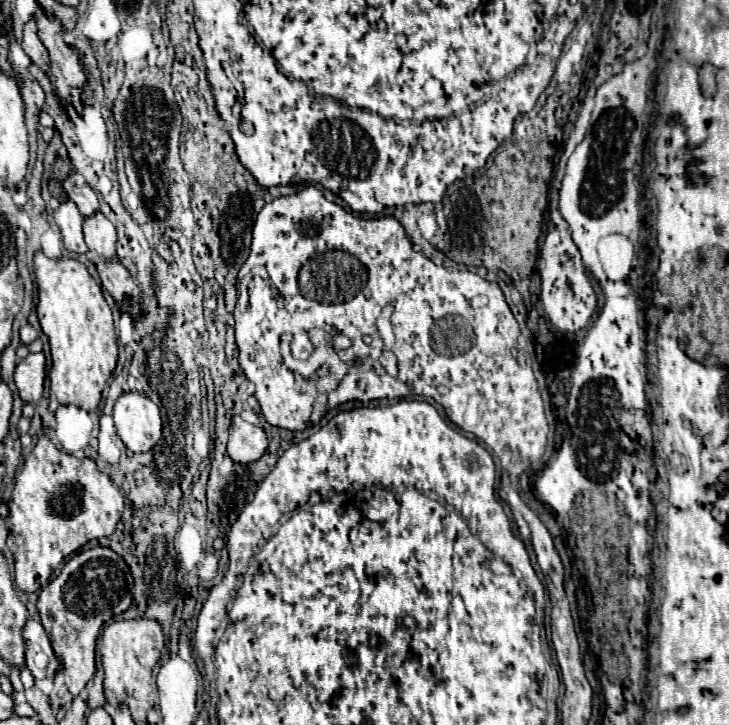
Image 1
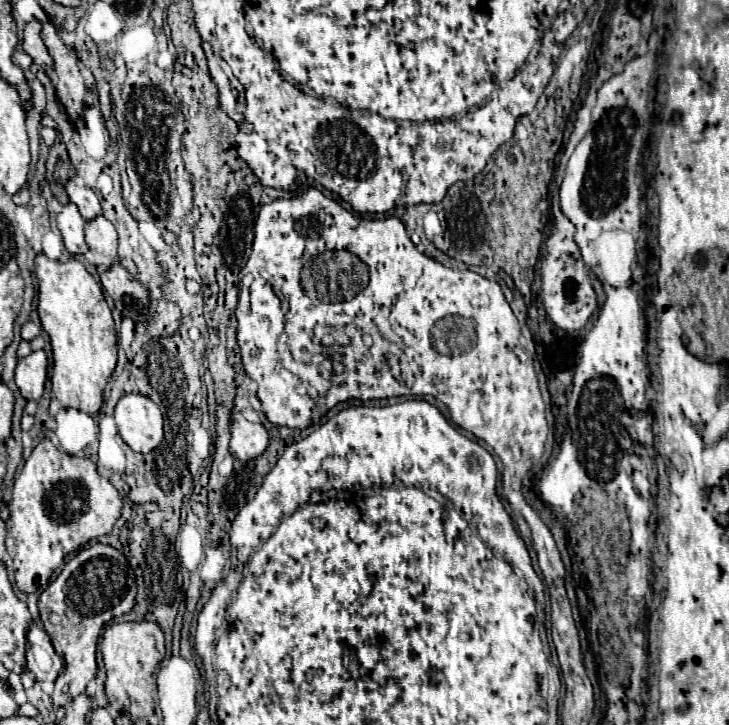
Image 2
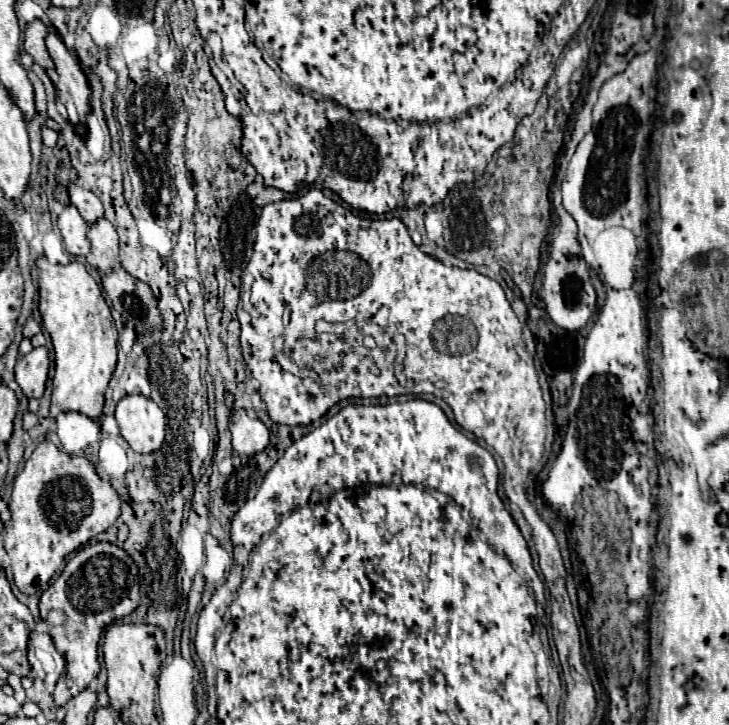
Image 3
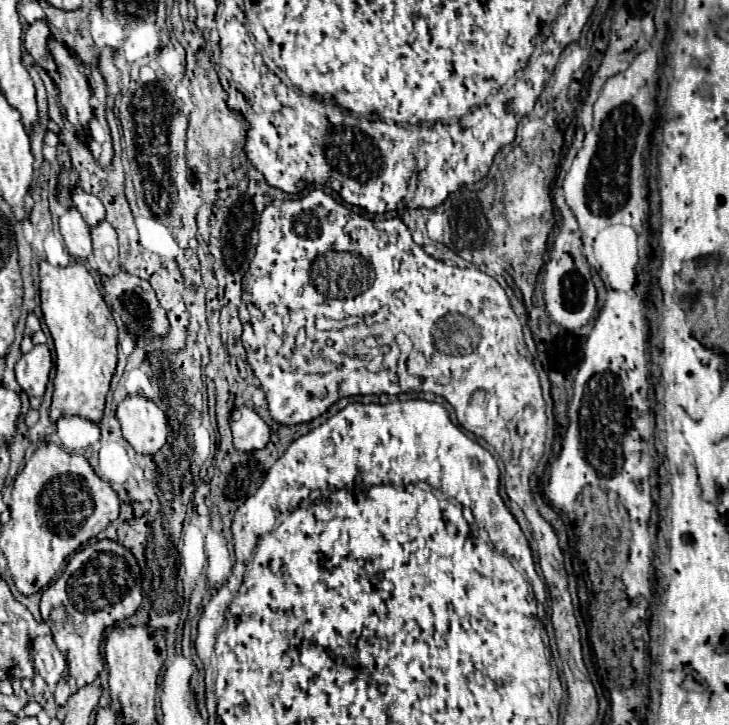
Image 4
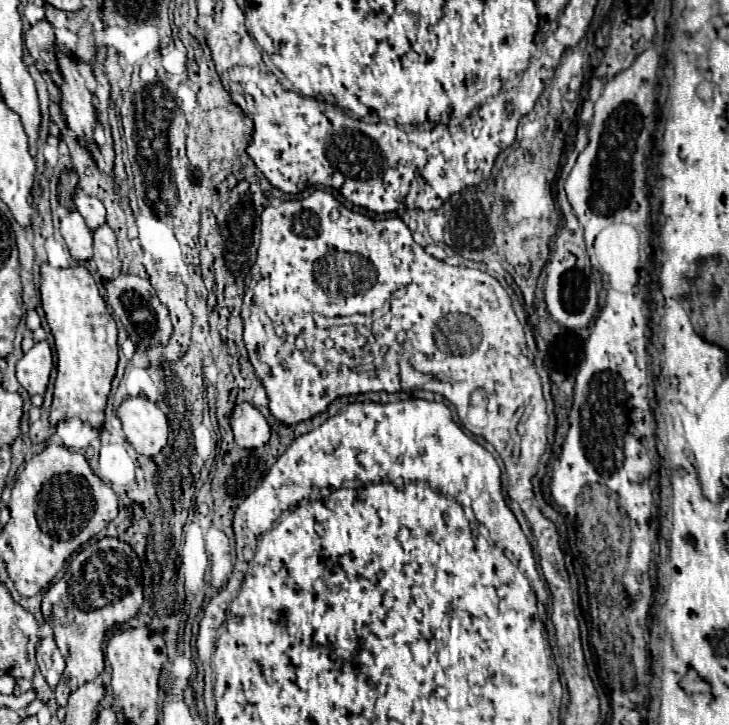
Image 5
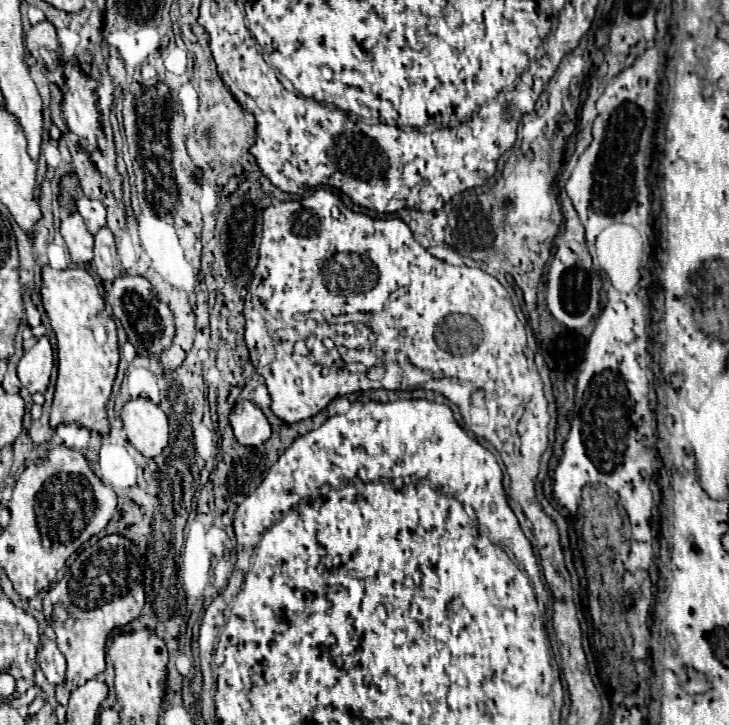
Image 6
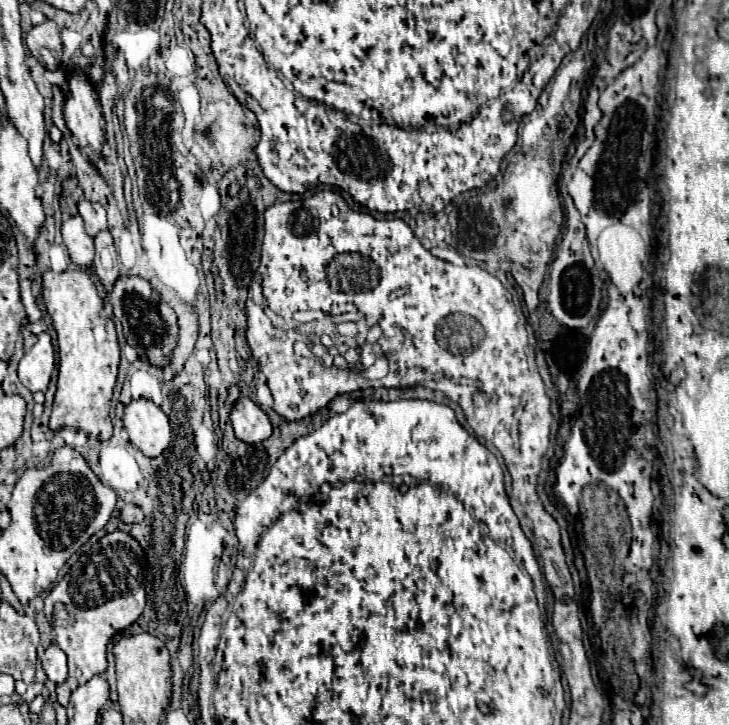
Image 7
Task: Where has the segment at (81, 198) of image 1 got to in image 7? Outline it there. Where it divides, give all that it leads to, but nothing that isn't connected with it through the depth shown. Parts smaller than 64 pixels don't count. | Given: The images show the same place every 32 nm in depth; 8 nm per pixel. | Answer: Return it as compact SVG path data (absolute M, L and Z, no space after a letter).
M80 200L78 202L78 210L80 210L80 216L84 220L84 226L86 226L86 232L88 236L96 238L98 232L106 230L106 212L100 204L94 204L94 202L88 202L88 200Z

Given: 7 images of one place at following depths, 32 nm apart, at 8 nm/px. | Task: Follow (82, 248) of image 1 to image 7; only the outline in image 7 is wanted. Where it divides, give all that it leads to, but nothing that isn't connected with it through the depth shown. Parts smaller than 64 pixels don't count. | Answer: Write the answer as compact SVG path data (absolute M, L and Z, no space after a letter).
M72 216L64 220L62 224L62 238L64 244L70 252L72 264L80 268L92 268L92 258L94 258L94 240L86 234L84 222L80 216Z

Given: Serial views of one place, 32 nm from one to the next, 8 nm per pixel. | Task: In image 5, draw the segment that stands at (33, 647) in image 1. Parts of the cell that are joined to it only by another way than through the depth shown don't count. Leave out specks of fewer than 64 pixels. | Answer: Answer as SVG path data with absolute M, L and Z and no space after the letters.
M40 638L38 650L36 650L36 662L46 682L54 688L60 682L64 674L64 666L66 666L64 656L60 654L54 638Z

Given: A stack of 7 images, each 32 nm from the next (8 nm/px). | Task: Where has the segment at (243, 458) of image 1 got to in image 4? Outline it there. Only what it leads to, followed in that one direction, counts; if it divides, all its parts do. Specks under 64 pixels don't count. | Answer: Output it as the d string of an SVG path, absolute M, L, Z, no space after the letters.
M236 406L230 416L230 428L234 434L234 444L242 452L260 450L270 440L270 428L262 416L248 406Z

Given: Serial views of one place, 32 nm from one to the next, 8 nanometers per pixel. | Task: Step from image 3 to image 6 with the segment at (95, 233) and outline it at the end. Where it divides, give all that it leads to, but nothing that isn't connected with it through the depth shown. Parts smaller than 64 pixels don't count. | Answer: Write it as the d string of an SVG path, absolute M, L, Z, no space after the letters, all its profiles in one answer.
M102 228L94 236L94 260L92 262L96 266L96 274L102 278L104 286L110 286L122 274L114 236L108 228Z

